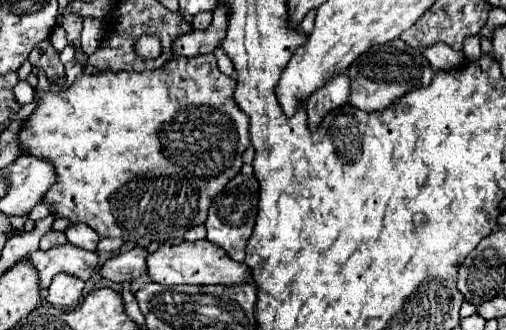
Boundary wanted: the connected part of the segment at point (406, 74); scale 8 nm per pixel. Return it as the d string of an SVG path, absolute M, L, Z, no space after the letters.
M402 39L376 45L368 53L360 55L348 69L350 77L350 103L362 111L384 111L388 109L396 99L404 97L414 87L428 87L434 69L428 65L428 59L420 49L412 51Z

